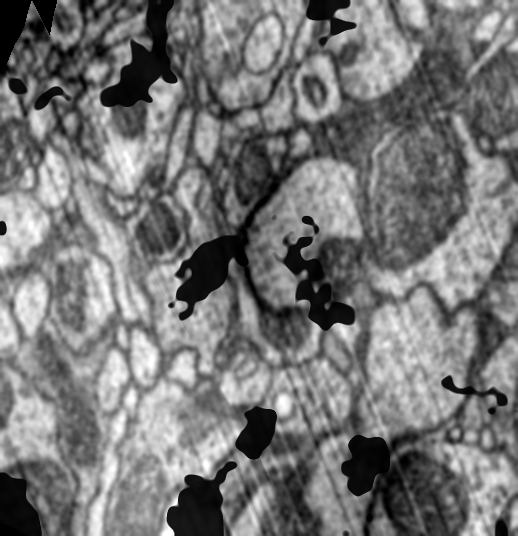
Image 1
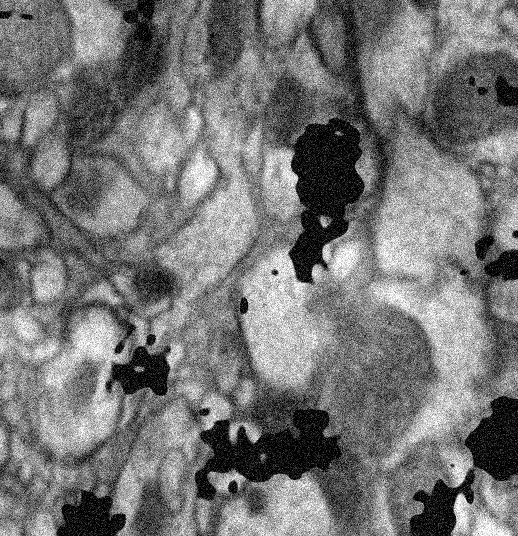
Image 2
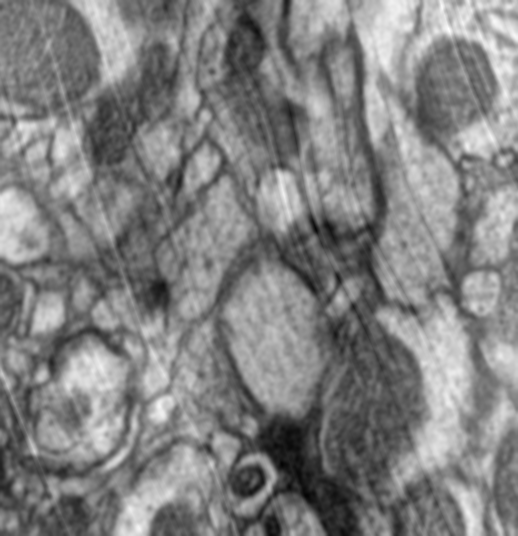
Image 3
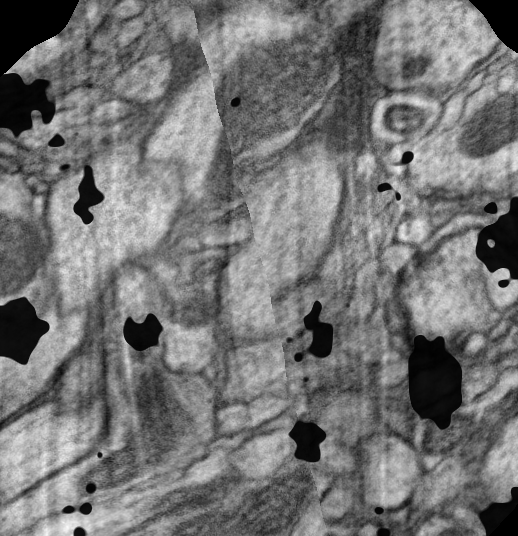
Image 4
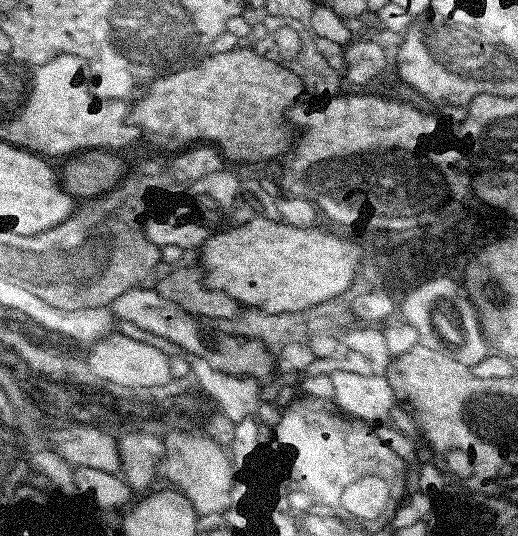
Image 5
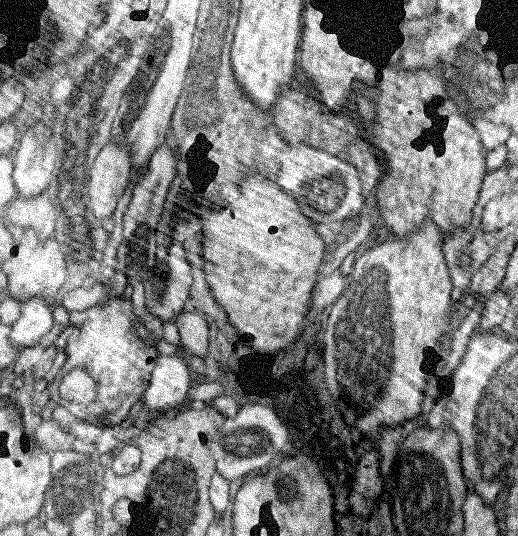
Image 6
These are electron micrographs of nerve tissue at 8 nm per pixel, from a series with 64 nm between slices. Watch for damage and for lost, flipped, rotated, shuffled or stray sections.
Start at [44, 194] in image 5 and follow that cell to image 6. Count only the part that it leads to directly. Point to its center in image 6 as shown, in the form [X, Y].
[265, 41]

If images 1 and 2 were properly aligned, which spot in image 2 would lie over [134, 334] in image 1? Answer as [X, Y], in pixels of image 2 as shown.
[184, 185]

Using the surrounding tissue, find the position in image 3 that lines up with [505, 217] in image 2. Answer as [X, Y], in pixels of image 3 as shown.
[486, 213]

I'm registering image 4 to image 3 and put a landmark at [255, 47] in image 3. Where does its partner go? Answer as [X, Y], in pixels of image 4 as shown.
[105, 464]

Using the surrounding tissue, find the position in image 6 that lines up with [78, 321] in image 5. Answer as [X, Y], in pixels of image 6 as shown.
[156, 112]

